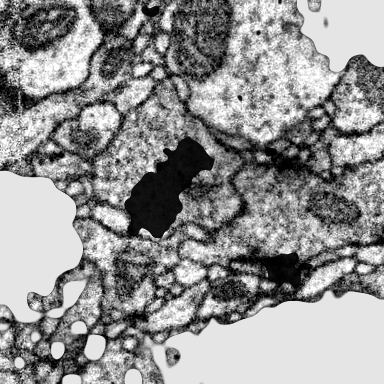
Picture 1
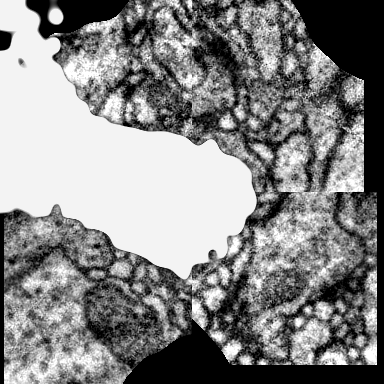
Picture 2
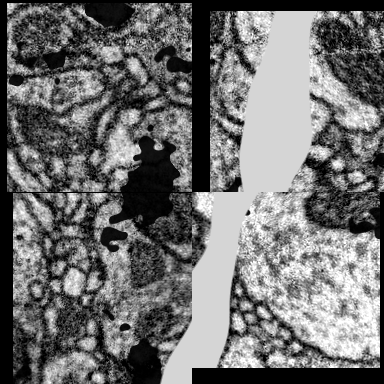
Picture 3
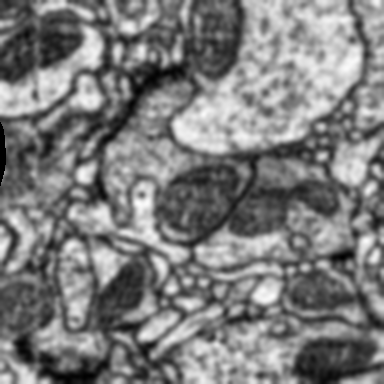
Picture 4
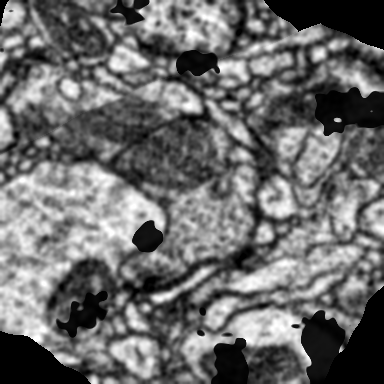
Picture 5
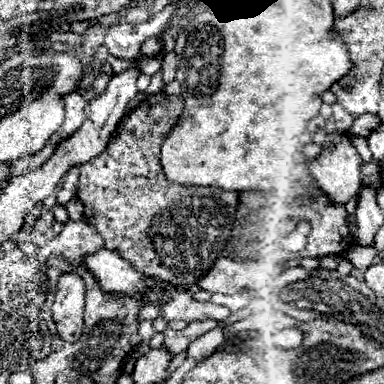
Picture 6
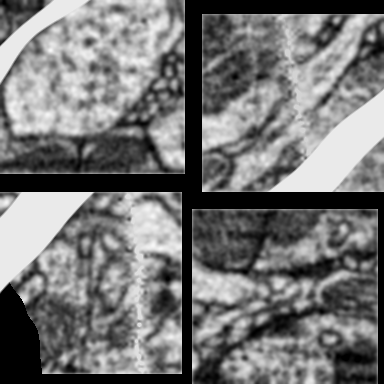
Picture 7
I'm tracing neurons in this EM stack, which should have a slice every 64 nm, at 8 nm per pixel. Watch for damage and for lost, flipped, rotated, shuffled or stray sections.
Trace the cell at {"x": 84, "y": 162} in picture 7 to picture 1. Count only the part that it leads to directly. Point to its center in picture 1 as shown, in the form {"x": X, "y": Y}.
{"x": 291, "y": 215}

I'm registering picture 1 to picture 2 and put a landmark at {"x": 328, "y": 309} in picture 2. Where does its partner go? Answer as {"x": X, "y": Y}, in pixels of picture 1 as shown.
{"x": 314, "y": 158}

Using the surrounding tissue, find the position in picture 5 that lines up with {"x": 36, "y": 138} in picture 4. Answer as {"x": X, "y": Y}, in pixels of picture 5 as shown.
{"x": 286, "y": 289}

